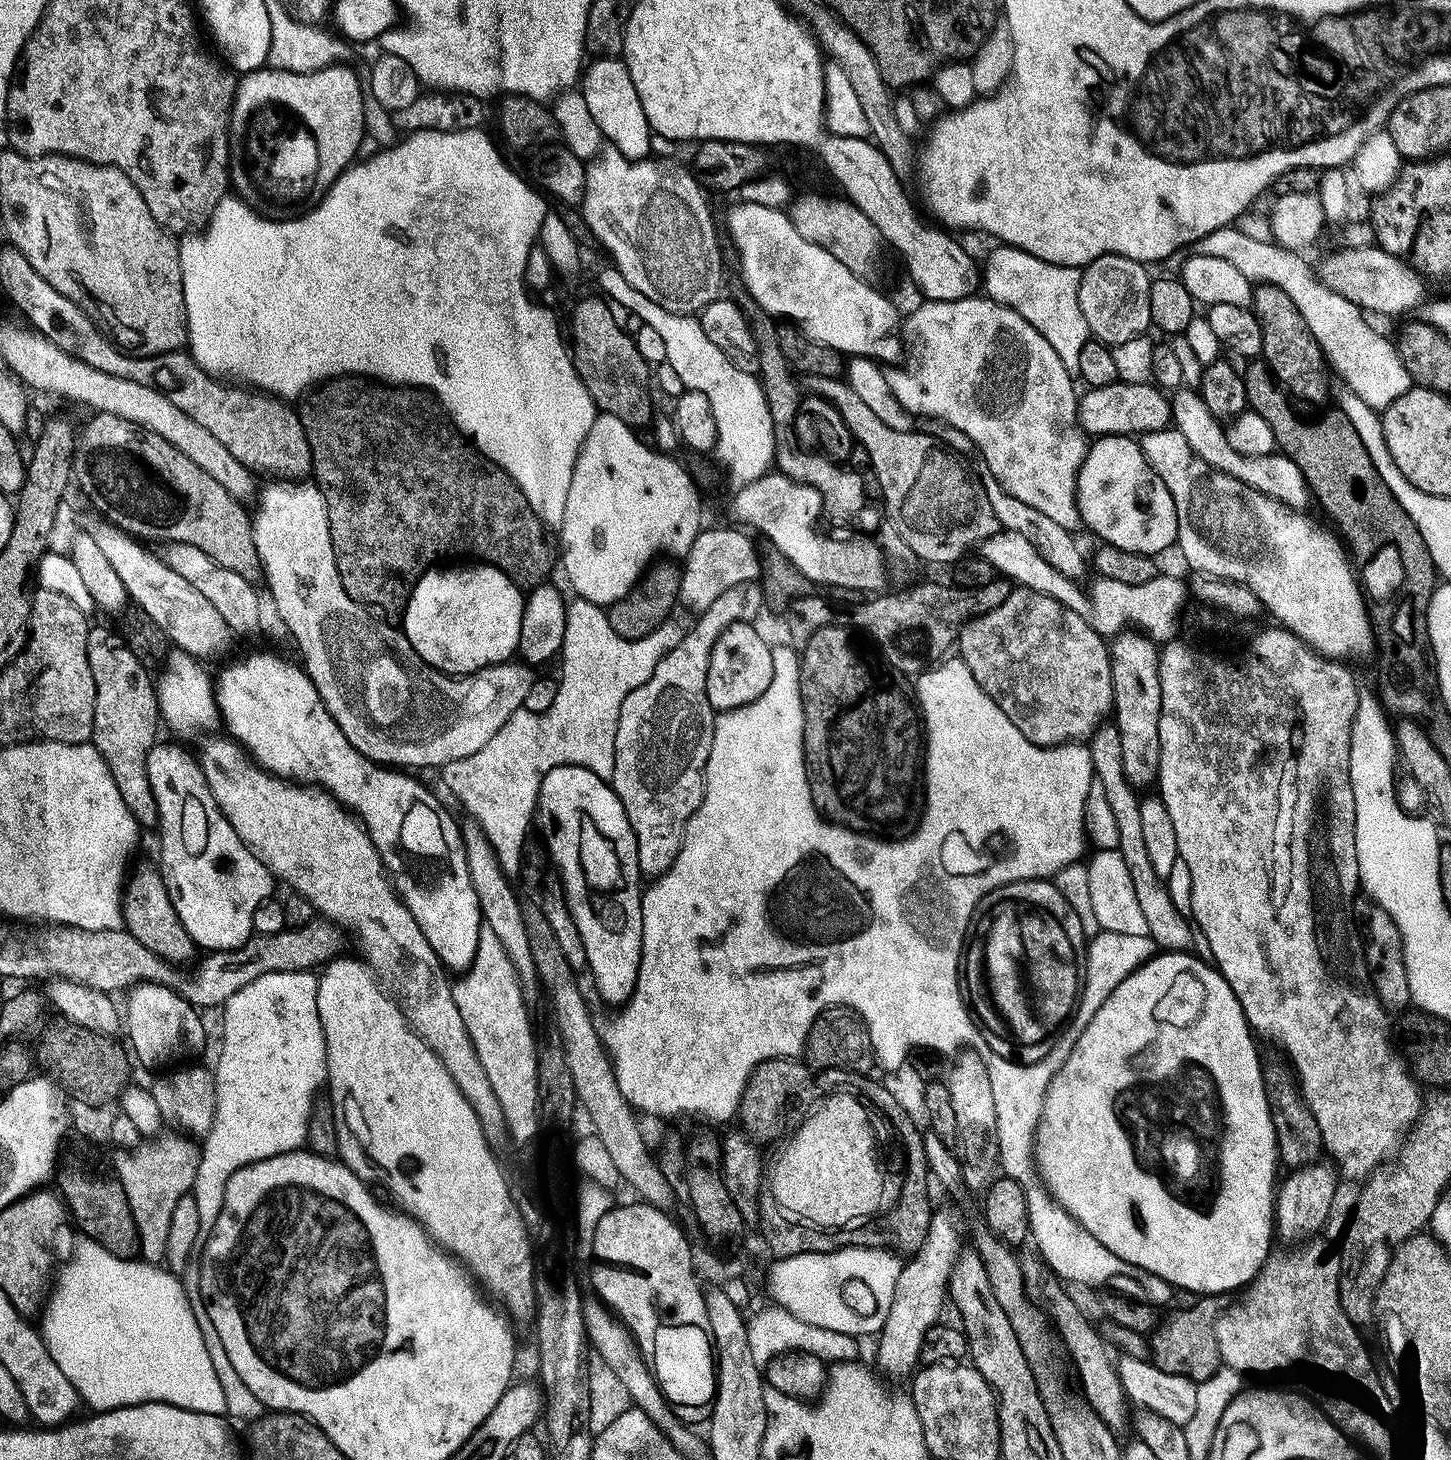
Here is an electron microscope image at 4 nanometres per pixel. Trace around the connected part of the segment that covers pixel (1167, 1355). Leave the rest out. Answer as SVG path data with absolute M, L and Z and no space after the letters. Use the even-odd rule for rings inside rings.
M1204 1294L1193 1299L1189 1308L1176 1312L1168 1321L1161 1323L1151 1333L1153 1350L1152 1363L1158 1370L1175 1376L1185 1376L1190 1381L1199 1382L1210 1378L1222 1366L1218 1338L1216 1337L1216 1319L1222 1311L1221 1297L1216 1294Z

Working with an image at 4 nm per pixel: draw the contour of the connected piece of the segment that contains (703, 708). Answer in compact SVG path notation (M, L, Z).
M689 627L678 642L678 646L671 648L658 662L658 666L654 666L654 674L650 674L650 678L646 682L642 682L642 686L638 686L638 690L630 690L630 694L626 694L626 702L622 702L622 710L618 714L618 734L614 738L614 774L610 783L622 802L622 810L626 810L626 818L630 818L630 830L634 830L634 838L638 842L640 870L648 878L662 875L674 862L674 858L678 858L678 850L682 850L686 822L690 822L694 810L698 810L698 806L704 797L706 762L710 758L710 746L714 742L717 717L717 713L710 706L710 698L706 694L706 674L708 673L710 654L714 650L714 642L718 642L720 633L719 627L692 629Z

